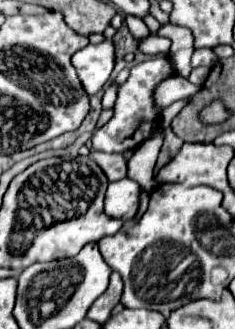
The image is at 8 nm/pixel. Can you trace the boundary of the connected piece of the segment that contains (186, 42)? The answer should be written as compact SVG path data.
M167 23L161 24L161 28L157 30L157 36L168 36L171 40L170 55L174 61L176 72L187 78L192 70L190 60L195 50L191 31Z

